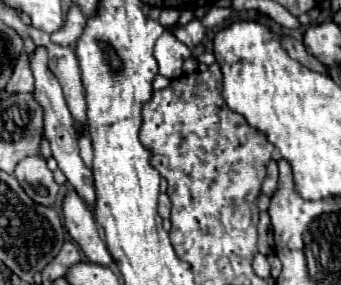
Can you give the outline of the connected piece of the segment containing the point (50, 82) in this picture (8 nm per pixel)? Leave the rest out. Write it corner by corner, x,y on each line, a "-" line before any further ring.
37,48
33,58
31,58
31,72
35,76
35,92
33,96
37,98
37,102
41,102
41,108
45,110
45,136
51,144
51,152
53,158
57,160
61,172
65,174
67,182
77,190
77,194
81,198
85,198
89,204
95,202
95,188
93,188
93,174
89,168
85,168
81,156
79,156
79,146
77,146
77,130
73,126
73,116
69,114
61,84
57,82
57,78
51,74
51,70
47,68
47,52
45,48

